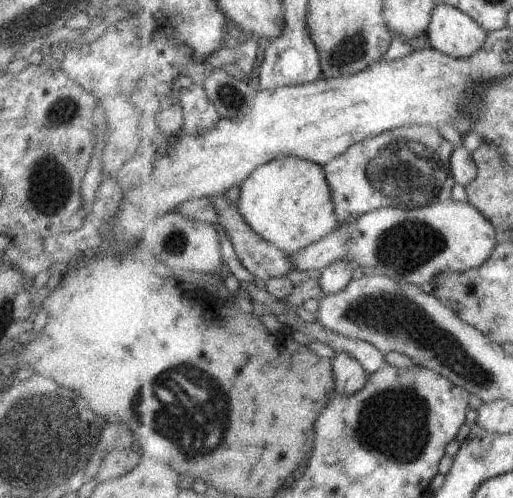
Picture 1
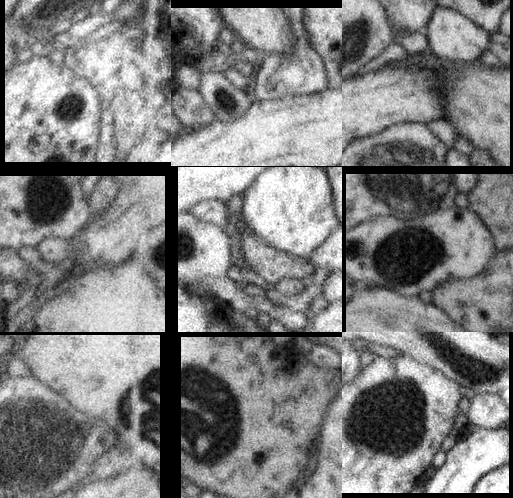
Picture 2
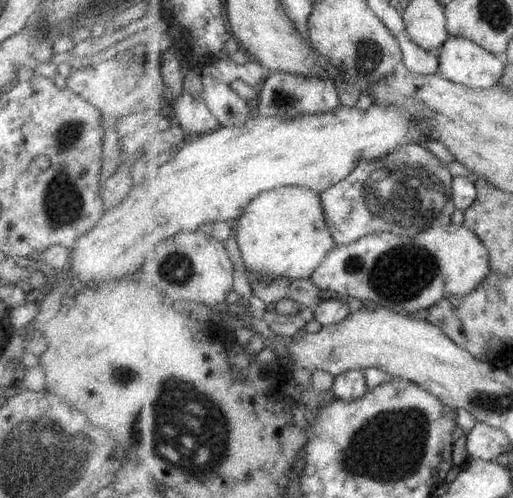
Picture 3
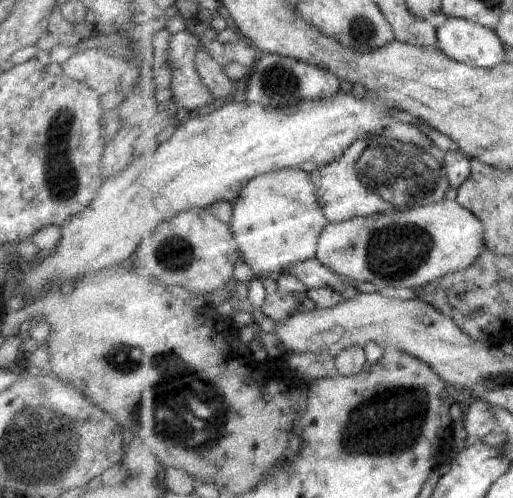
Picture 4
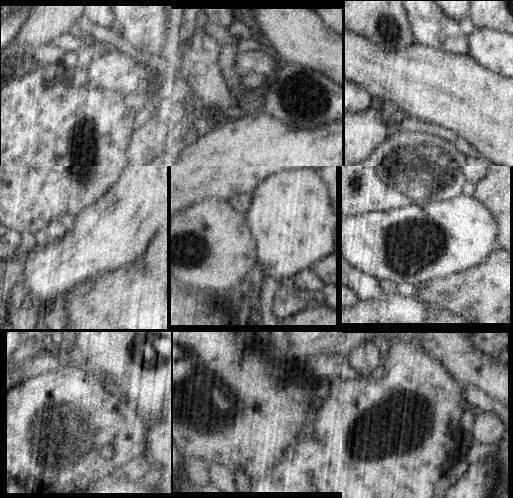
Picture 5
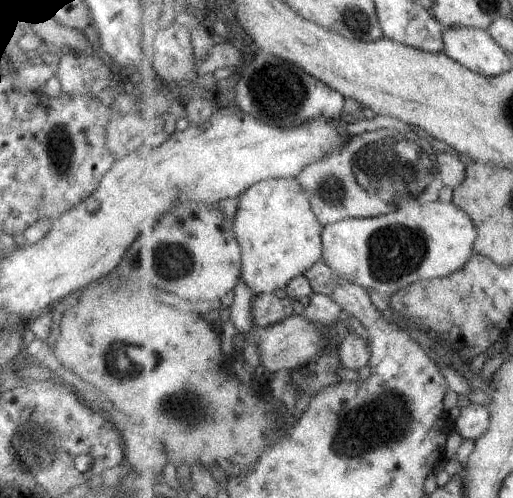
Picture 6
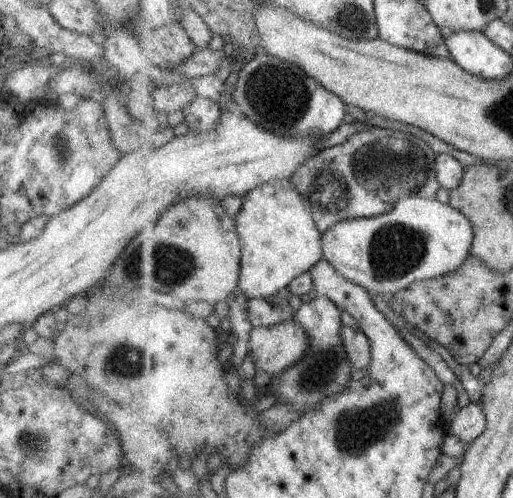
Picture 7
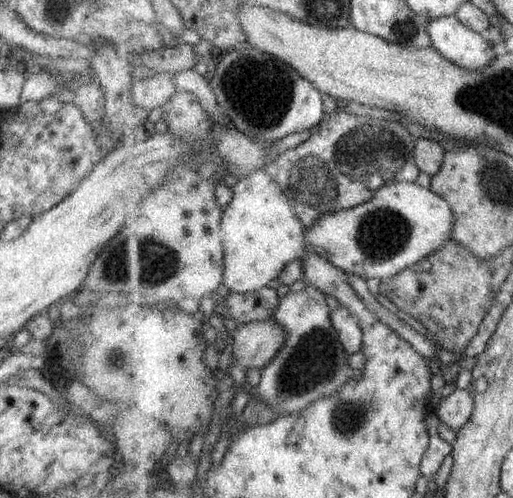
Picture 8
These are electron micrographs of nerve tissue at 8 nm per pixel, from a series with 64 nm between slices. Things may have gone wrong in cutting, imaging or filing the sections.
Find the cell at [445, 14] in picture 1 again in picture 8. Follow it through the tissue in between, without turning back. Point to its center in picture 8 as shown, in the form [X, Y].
[454, 38]

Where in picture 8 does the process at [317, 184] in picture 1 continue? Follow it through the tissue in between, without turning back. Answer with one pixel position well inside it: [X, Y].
[263, 234]

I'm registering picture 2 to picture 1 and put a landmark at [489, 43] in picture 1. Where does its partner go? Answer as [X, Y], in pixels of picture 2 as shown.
[486, 43]

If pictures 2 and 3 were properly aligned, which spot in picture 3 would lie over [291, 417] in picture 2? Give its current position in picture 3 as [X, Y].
[282, 434]

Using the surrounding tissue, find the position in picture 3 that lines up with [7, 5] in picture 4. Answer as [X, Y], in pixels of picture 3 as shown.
[14, 21]

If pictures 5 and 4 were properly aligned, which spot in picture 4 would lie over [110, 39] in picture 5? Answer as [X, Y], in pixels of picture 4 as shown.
[83, 37]

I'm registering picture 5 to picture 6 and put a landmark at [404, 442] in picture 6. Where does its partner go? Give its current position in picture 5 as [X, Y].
[415, 446]

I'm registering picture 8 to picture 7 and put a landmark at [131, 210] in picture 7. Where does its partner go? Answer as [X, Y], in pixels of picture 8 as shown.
[115, 208]

